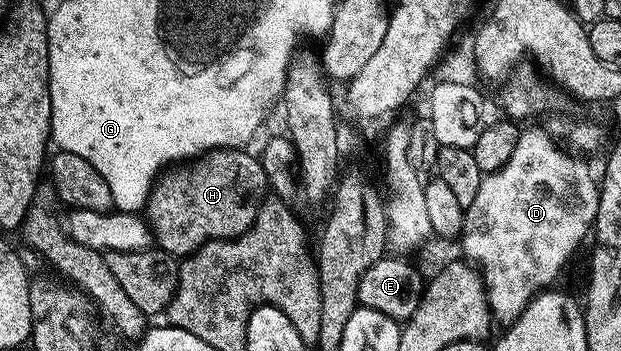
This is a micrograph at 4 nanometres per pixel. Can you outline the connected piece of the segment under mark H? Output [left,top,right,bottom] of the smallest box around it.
[143,147,270,257]

